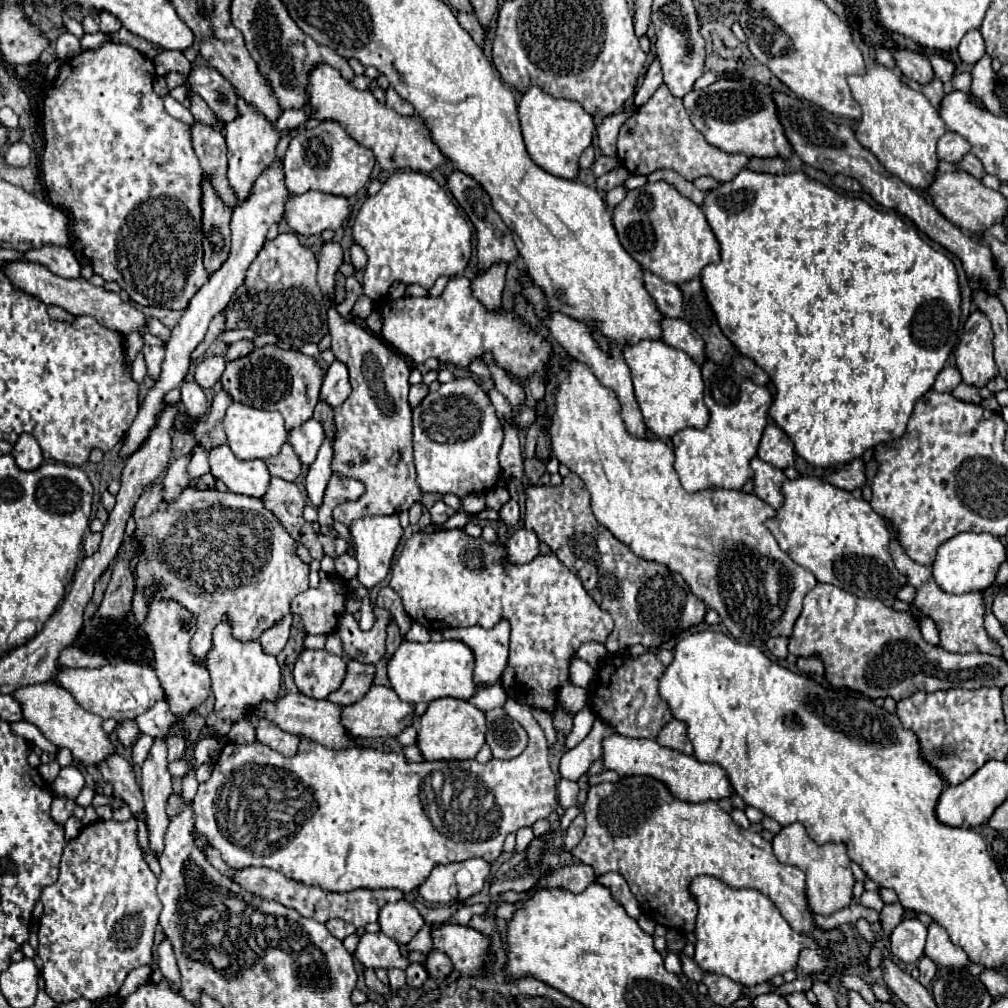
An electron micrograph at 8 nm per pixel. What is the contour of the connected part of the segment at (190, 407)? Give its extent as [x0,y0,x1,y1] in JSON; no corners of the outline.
[181,382,209,420]

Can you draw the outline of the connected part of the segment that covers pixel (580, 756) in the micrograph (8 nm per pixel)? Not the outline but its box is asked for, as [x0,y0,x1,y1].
[559,718,613,780]

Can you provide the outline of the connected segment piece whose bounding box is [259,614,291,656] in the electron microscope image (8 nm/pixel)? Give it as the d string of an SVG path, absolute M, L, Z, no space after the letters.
M291 614L281 618L273 628L265 630L261 634L261 638L259 638L259 644L261 644L263 652L271 654L271 656L277 656L285 648L285 644L287 644L289 628L291 628Z

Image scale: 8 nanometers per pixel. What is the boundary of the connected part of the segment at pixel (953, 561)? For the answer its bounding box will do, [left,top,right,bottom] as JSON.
[933,532,1007,594]

